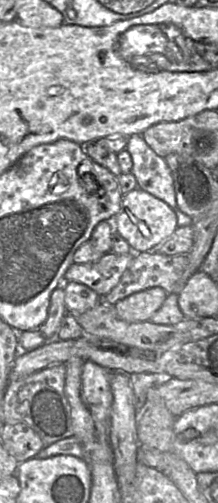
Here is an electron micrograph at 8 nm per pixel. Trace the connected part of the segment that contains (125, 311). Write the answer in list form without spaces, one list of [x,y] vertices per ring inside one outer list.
[[[152,287],[131,294],[114,305],[117,316],[130,323],[149,321],[161,308],[168,293],[161,287]]]

